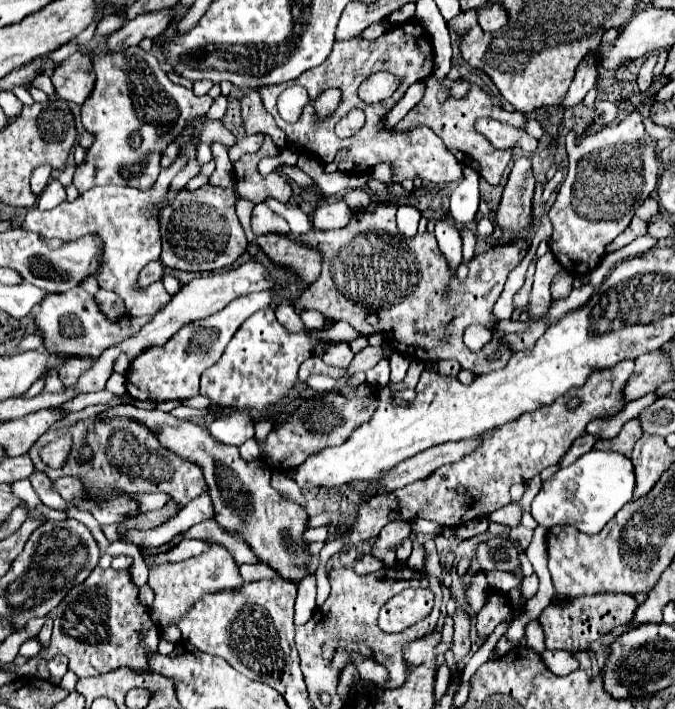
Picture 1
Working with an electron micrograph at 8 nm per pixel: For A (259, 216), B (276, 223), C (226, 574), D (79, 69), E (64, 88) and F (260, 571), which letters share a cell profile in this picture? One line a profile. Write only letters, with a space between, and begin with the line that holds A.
A B
C
D E
F

